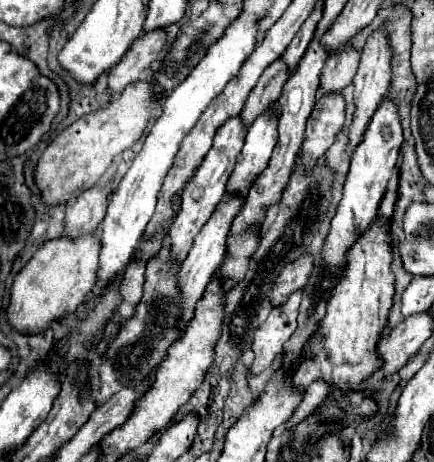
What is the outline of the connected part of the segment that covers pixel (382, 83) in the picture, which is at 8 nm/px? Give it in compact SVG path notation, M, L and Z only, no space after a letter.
M376 31L370 35L364 51L362 51L362 57L360 57L360 67L358 67L358 73L354 77L354 105L356 105L356 111L354 111L354 119L352 119L352 125L348 129L348 153L352 153L356 149L356 145L362 141L362 135L374 115L374 111L378 109L382 97L388 93L390 89L390 77L392 77L392 71L390 71L390 57L392 57L392 51L388 47L388 39L382 31Z

